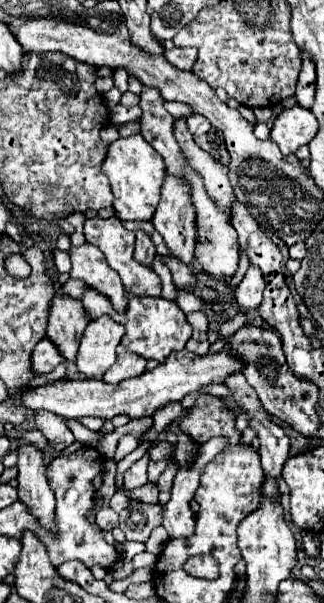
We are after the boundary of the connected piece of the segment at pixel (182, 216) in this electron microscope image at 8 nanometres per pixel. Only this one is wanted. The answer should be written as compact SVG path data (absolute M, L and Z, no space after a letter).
M166 173L164 185L162 185L162 199L160 199L158 209L156 209L154 217L152 217L152 223L154 223L156 231L164 237L170 251L180 261L190 265L192 259L194 259L194 245L196 245L196 213L194 213L194 205L192 205L192 197L190 197L190 183L188 181L184 181L182 177L174 177L172 173Z

